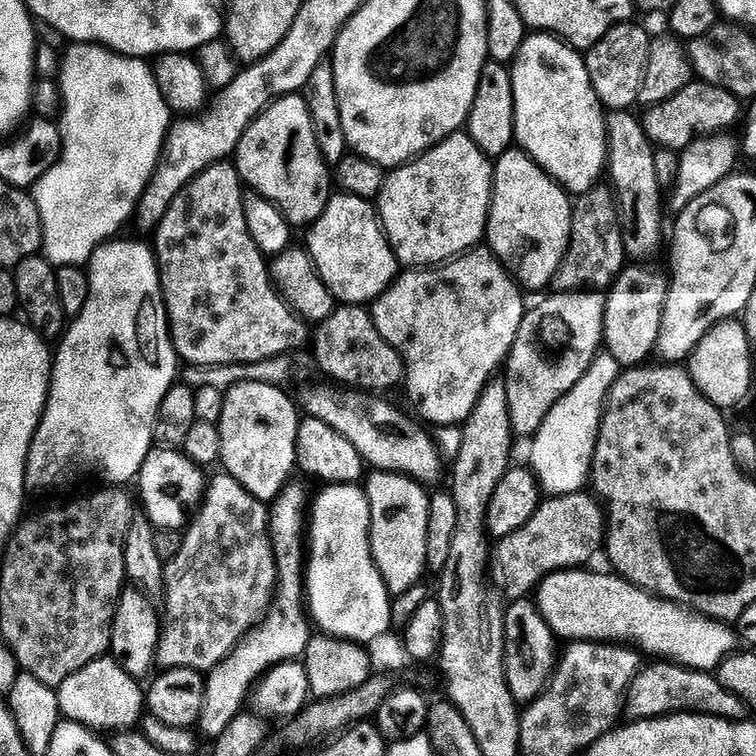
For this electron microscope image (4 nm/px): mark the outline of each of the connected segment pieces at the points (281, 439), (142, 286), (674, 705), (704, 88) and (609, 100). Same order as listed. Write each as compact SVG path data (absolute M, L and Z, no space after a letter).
M244 382L236 385L224 394L222 418L218 425L222 434L223 471L236 479L247 492L254 494L254 498L265 502L275 500L293 479L292 472L297 471L296 443L302 412L297 401L293 397L292 401L286 393L288 392L283 387L262 382Z
M116 238L111 242L102 244L94 253L86 271L90 282L90 302L86 302L86 310L75 317L67 325L66 331L59 341L60 349L55 349L52 362L52 383L48 390L48 401L44 404L44 417L36 428L34 438L30 442L28 451L28 465L24 475L24 483L32 488L60 488L67 480L75 478L79 472L101 472L107 483L112 486L128 486L128 483L139 477L142 466L146 462L148 453L154 447L152 435L156 429L158 410L162 406L162 398L177 383L178 373L182 368L182 361L176 354L176 347L172 341L172 327L168 325L168 307L164 301L162 278L160 277L160 263L156 260L156 253L151 243L143 244L140 240L124 240Z
M656 662L653 668L645 667L640 675L632 681L626 697L626 712L633 721L658 720L662 716L677 714L695 714L713 716L719 720L743 721L746 716L746 705L711 671L699 672L697 669L680 667L675 663Z
M703 82L688 84L681 92L674 94L674 98L654 105L653 108L647 109L642 116L648 141L656 148L668 148L672 152L678 153L690 147L695 140L727 133L736 123L739 125L741 120L741 101L724 88L715 88L713 84Z
M629 22L611 28L606 35L595 41L597 44L589 52L586 52L584 56L586 70L605 109L632 110L637 107L652 41L653 37L648 36L646 29L639 28L636 22Z

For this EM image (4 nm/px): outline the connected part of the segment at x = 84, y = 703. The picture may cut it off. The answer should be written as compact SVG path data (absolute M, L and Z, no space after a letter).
M108 654L90 662L90 666L82 666L78 674L70 674L70 678L66 678L66 682L56 689L56 697L63 719L72 720L83 728L91 728L97 734L115 734L135 729L146 715L145 689Z

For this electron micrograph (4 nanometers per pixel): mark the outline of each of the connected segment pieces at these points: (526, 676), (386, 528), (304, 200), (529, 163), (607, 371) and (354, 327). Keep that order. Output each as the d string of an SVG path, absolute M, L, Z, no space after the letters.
M531 599L511 601L504 613L504 669L510 686L510 694L515 698L517 705L527 706L548 687L558 663L558 637L550 630L550 626L542 618Z
M373 471L366 480L366 495L368 497L368 501L370 502L370 522L372 523L370 526L370 546L372 547L372 557L378 566L378 570L382 574L382 578L386 582L389 593L391 593L393 597L401 596L402 594L406 594L406 592L415 584L421 583L421 581L425 579L424 574L426 575L429 571L427 564L427 526L430 523L431 504L429 493L426 491L425 485L418 483L416 480L412 480L408 476L403 476L397 472Z
M300 94L273 100L257 116L246 134L242 134L242 142L238 142L234 163L245 185L274 204L293 226L315 224L334 195L330 165L318 150L314 122Z
M510 150L495 161L492 173L492 205L488 211L487 247L512 275L521 289L540 292L551 285L562 266L571 240L573 201L551 176L530 159L522 150Z
M600 353L581 382L568 391L543 420L533 439L534 449L528 462L545 495L570 496L585 489L591 477L593 452L600 435L604 404L621 371L622 366L612 355Z
M340 306L332 313L330 318L324 320L314 332L314 344L316 340L316 360L320 363L320 368L329 376L329 381L335 382L340 386L347 386L352 390L359 390L364 394L388 394L391 388L396 388L405 383L406 369L404 360L398 354L398 350L394 350L394 346L390 346L390 342L386 342L386 338L382 338L382 334L378 334L378 326L374 326L371 311L364 306Z

